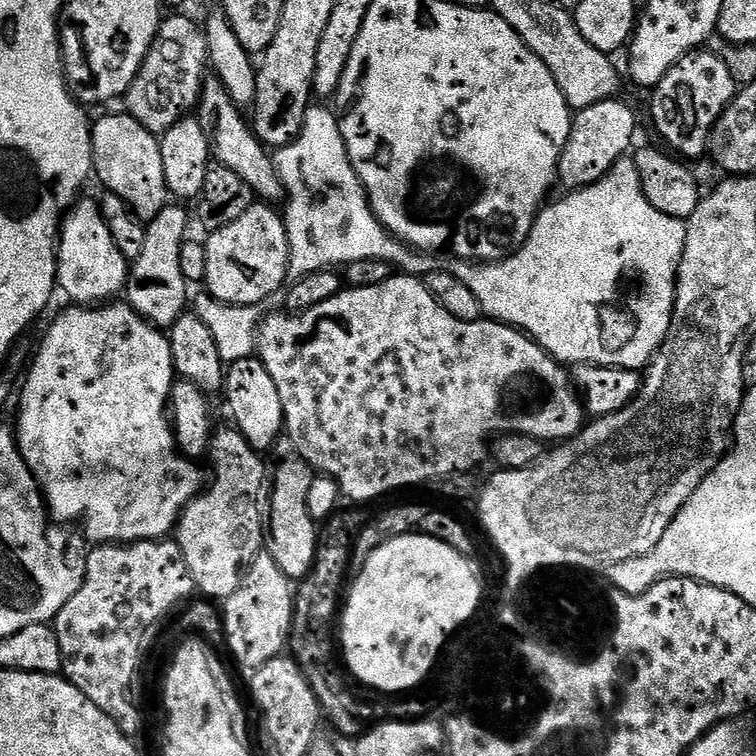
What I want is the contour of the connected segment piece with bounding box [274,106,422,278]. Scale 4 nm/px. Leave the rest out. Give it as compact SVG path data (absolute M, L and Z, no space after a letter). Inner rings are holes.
M310 106L306 110L306 118L302 122L302 130L294 137L293 140L284 148L275 149L274 159L276 161L276 169L278 174L282 178L284 183L284 194L286 197L286 205L288 209L283 209L282 215L284 217L284 225L288 231L288 270L293 277L299 278L310 274L311 272L323 272L325 270L335 269L336 264L341 266L347 266L358 262L359 260L369 260L370 258L378 258L384 260L387 264L391 264L395 269L398 269L401 273L419 277L420 273L420 259L422 259L421 253L417 249L407 245L399 236L393 236L391 232L385 228L379 217L376 216L375 210L372 209L372 204L368 200L368 191L362 186L362 182L358 178L358 174L354 170L354 166L350 162L350 154L346 150L346 142L342 138L342 130L340 129L340 121L337 113L332 112L328 108L316 108L317 106Z

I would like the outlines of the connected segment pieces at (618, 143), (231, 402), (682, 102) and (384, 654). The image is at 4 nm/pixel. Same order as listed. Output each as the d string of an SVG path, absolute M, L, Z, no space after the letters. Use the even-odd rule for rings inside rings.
M624 98L599 100L594 106L579 109L573 115L570 138L566 138L566 146L556 167L559 183L564 183L563 191L571 194L598 182L617 162L629 155L635 136L636 112Z
M249 358L227 365L222 396L228 399L228 408L232 411L231 423L256 453L267 453L281 439L285 431L282 394L278 394L278 386L274 386L274 378L270 378L261 360Z
M697 50L688 53L687 56L682 57L679 62L670 69L662 78L662 82L657 84L652 96L652 120L656 123L656 128L660 131L660 136L669 144L667 147L671 149L673 153L679 154L681 157L689 158L688 156L700 156L705 155L708 152L708 140L712 136L712 128L718 122L718 118L724 113L724 108L728 103L732 101L732 97L736 95L738 91L738 85L734 82L734 78L730 78L730 70L726 70L726 62L722 62L715 56L710 50Z
M427 534L399 536L378 546L378 550L366 558L366 566L355 573L338 620L338 644L347 671L358 672L381 688L404 688L416 683L428 670L445 633L464 620L476 604L482 585L472 562L469 557L458 554L458 550L446 546L446 542Z

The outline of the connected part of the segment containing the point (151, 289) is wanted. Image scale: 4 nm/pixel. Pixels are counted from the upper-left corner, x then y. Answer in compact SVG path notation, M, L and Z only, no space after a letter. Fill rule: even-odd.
M176 202L169 203L153 220L147 221L146 246L142 254L131 261L126 285L127 304L143 320L149 320L161 330L171 329L174 321L184 315L190 304L190 285L182 274L182 246L189 235L188 212L184 208L187 207Z

